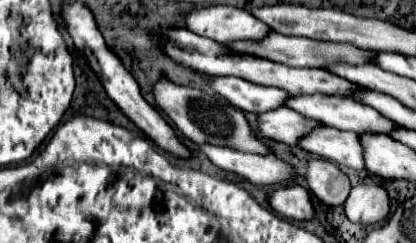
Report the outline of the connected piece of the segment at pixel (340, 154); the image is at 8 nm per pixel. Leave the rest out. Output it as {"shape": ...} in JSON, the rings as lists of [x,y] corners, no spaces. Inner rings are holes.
{"shape":[[[322,127],[312,131],[300,141],[300,147],[328,159],[332,163],[362,171],[366,169],[364,165],[364,151],[360,137],[352,131],[340,131],[334,127]]]}

